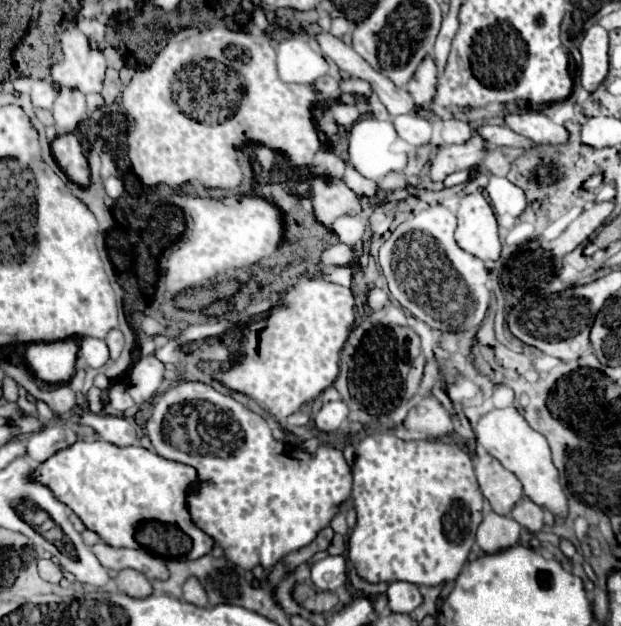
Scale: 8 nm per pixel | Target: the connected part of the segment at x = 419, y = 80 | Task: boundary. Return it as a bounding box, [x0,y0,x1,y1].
[406,55,436,107]

